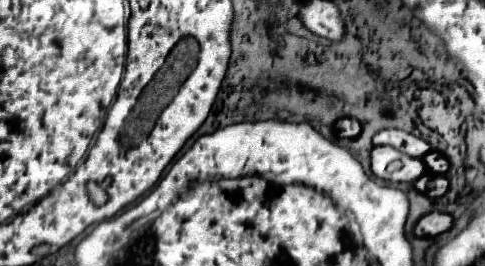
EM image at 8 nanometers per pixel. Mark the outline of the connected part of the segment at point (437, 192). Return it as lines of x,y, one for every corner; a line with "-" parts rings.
423,174
421,178
417,178
415,182
413,182
413,186
417,188
417,190
421,190
421,194
425,194
425,196
429,196
429,198
439,198
439,196
443,196
445,192
447,192
447,188
449,188
449,182
447,182
447,178
445,176
441,176
441,174

